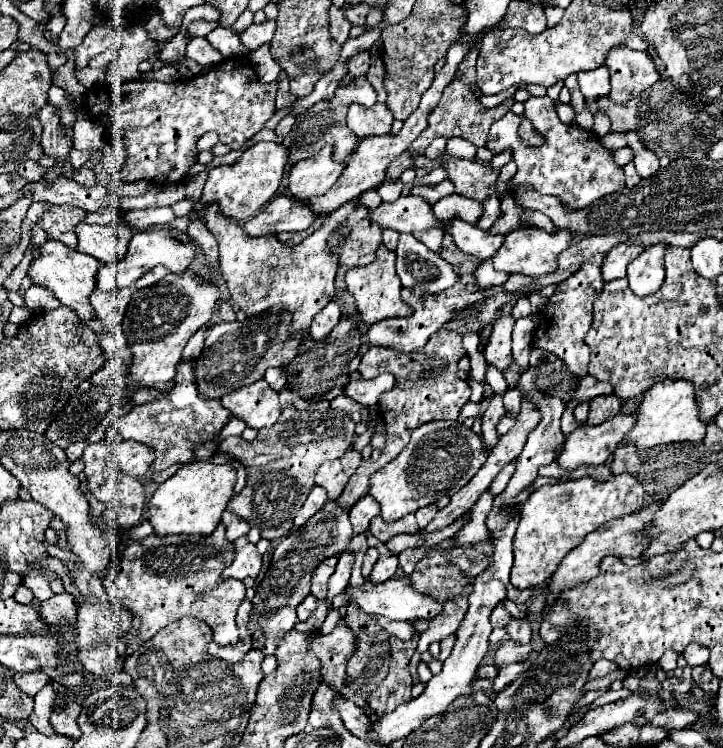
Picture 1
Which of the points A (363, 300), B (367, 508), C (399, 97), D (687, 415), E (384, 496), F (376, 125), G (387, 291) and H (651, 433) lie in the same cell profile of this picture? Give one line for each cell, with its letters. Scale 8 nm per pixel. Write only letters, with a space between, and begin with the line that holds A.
A G
B
C
D H
E
F

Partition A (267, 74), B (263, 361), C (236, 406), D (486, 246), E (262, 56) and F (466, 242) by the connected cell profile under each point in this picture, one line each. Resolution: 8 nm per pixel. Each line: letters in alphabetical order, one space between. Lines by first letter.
A E
B
C
D F

